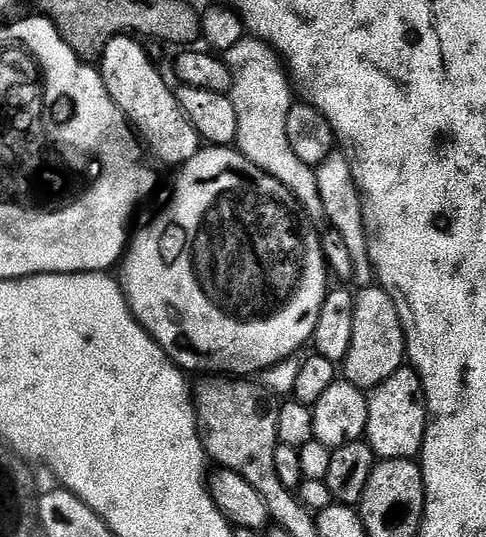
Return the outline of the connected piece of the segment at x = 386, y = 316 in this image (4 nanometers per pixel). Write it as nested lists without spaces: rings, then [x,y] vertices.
[[[373,284],[363,287],[359,292],[361,294],[355,295],[354,336],[350,336],[350,352],[346,352],[342,363],[342,378],[359,390],[371,392],[405,365],[404,329],[398,316],[398,308],[394,300],[390,300],[387,290]]]

